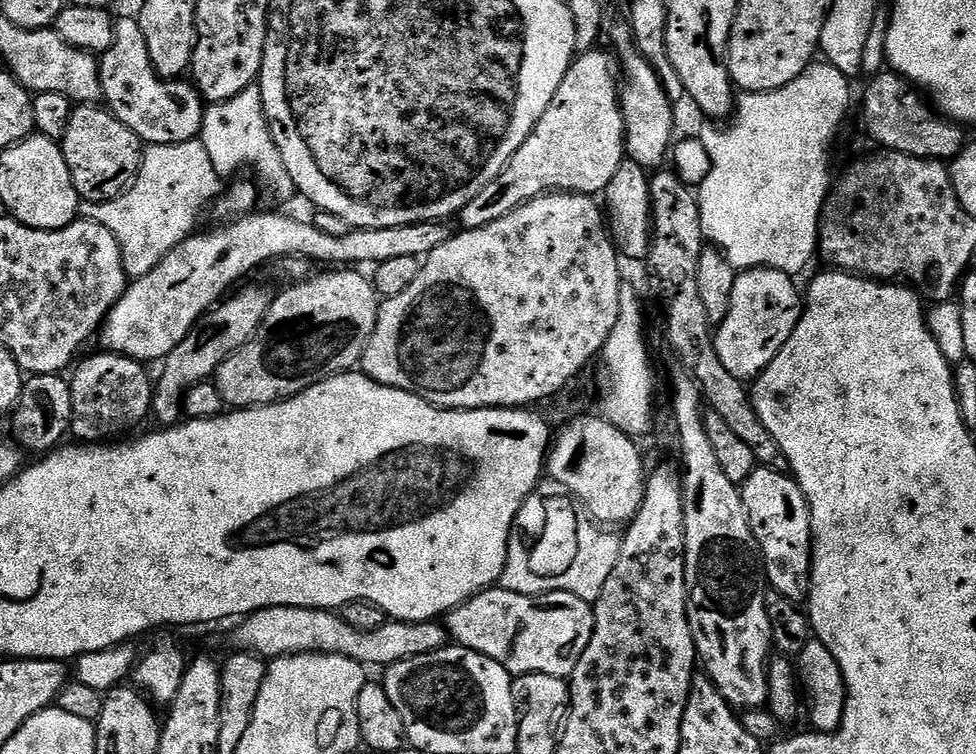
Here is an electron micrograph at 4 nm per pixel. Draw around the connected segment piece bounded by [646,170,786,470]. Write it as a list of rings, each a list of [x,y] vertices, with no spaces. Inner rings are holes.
[[[657,171],[648,181],[651,244],[646,265],[652,275],[652,288],[664,307],[664,332],[668,335],[668,344],[680,359],[679,367],[700,387],[705,405],[728,423],[730,430],[742,438],[745,446],[750,446],[757,465],[783,469],[786,461],[772,441],[770,430],[762,426],[762,418],[758,418],[754,410],[745,381],[734,378],[734,374],[728,373],[726,366],[722,366],[716,349],[714,326],[706,318],[706,310],[702,307],[702,298],[698,294],[698,258],[706,246],[706,237],[700,221],[697,193],[682,183],[675,171],[664,171]]]

